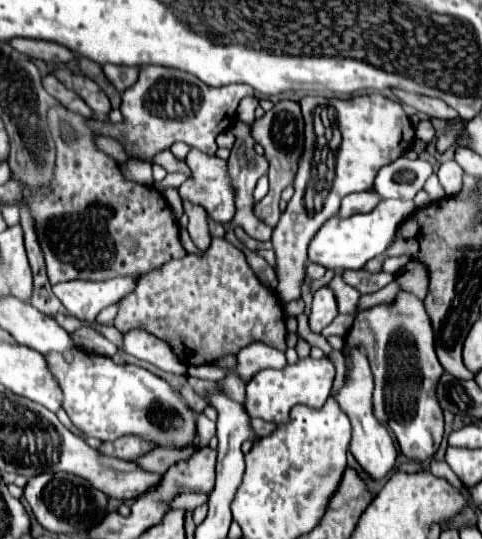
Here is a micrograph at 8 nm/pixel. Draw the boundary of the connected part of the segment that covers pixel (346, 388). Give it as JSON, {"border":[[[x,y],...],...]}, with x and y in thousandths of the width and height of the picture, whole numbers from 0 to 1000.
{"border":[[[728,644],[724,647],[724,685],[716,692],[716,711],[699,729],[687,729],[687,737],[699,744],[699,751],[707,751],[712,766],[720,766],[728,792],[732,792],[732,807],[728,807],[728,840],[732,848],[745,855],[745,863],[774,885],[774,889],[795,889],[799,881],[807,881],[820,866],[820,852],[824,852],[824,833],[820,822],[807,807],[807,800],[778,777],[774,770],[774,744],[770,744],[770,729],[774,729],[774,692],[766,681],[766,670],[757,662],[757,655],[745,644]]]}

